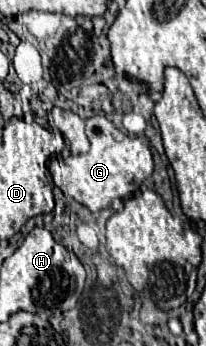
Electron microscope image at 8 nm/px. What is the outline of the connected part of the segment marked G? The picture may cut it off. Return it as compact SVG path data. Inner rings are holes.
M103 114L87 118L85 132L91 142L89 152L79 156L69 156L69 158L51 158L49 172L55 186L65 196L75 198L91 212L99 212L111 208L111 202L115 198L125 200L139 190L143 180L153 172L153 156L149 144L143 138L123 134Z

